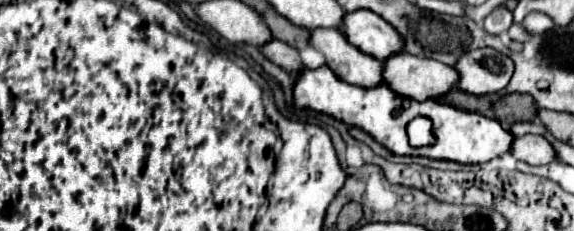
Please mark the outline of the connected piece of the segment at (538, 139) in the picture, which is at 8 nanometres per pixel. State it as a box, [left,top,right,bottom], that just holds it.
[511,135,557,165]

